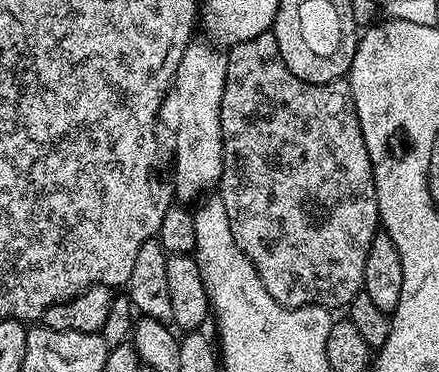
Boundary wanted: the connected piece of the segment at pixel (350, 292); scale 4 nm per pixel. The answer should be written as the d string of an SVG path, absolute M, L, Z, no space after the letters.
M268 31L253 39L245 39L230 46L227 53L225 95L221 97L221 135L223 177L217 186L217 196L225 203L225 211L229 215L229 227L233 231L235 242L241 247L241 251L245 251L253 267L257 267L261 283L265 283L265 291L269 291L269 295L273 295L273 299L277 299L277 303L281 303L286 309L300 309L306 305L349 306L362 290L365 259L369 255L373 235L380 228L373 167L369 151L365 147L365 135L361 135L359 109L353 103L350 84L343 79L320 85L305 83L305 79L297 79L297 75L293 75L293 71L285 67L285 59L281 59L281 47L277 47L274 32Z

